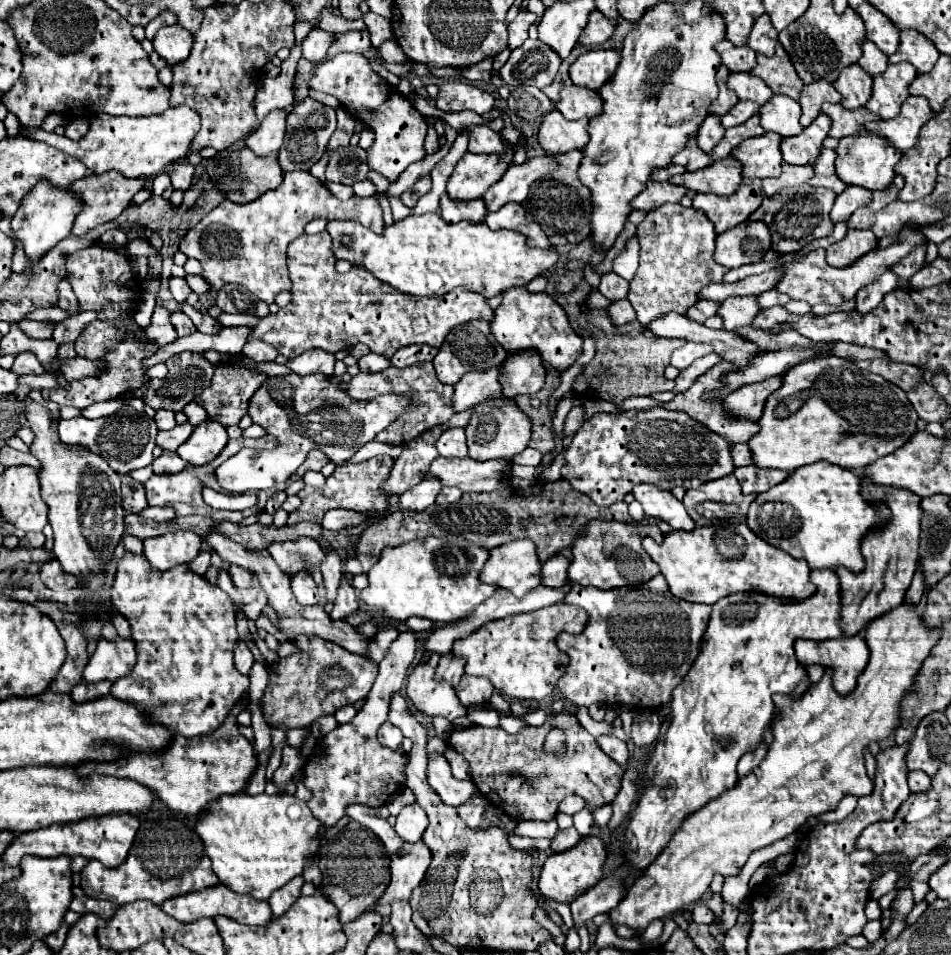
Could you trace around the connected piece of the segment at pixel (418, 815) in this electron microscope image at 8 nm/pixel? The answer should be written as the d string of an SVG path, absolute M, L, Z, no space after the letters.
M406 805L396 817L394 829L406 843L414 843L422 839L422 833L426 831L426 827L428 827L426 811L420 805Z

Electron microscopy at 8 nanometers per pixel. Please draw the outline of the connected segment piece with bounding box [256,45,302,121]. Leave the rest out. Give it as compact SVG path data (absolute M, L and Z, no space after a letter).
M294 45L290 49L290 57L282 63L282 73L280 77L265 78L258 81L256 91L256 115L258 121L270 113L272 109L282 109L290 107L294 103L294 93L292 93L292 83L294 83L294 71L296 63L302 57L302 47Z

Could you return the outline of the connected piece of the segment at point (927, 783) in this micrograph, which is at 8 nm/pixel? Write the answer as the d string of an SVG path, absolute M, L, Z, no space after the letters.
M908 771L908 787L912 793L925 792L931 787L931 778L922 771Z

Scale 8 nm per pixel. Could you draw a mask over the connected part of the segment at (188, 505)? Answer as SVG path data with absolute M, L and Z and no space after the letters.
M220 453L212 463L200 465L200 467L198 467L198 465L186 465L180 473L174 473L174 475L152 475L152 477L144 483L144 491L146 491L148 505L150 505L150 507L154 507L154 505L160 505L160 507L170 505L170 507L176 509L176 515L178 515L178 517L184 517L184 515L206 515L206 517L210 517L210 519L214 519L214 521L234 521L234 523L246 519L248 515L260 513L260 511L264 509L266 499L268 499L268 497L266 497L268 491L264 491L264 493L260 495L260 503L258 503L254 509L248 509L248 511L220 511L220 509L212 509L210 505L204 503L204 499L202 499L202 489L204 489L204 487L212 487L212 489L220 491L220 485L218 485L216 475L214 475L214 471L216 471L216 467L218 467L220 463L224 463L224 455L222 455L222 453Z

